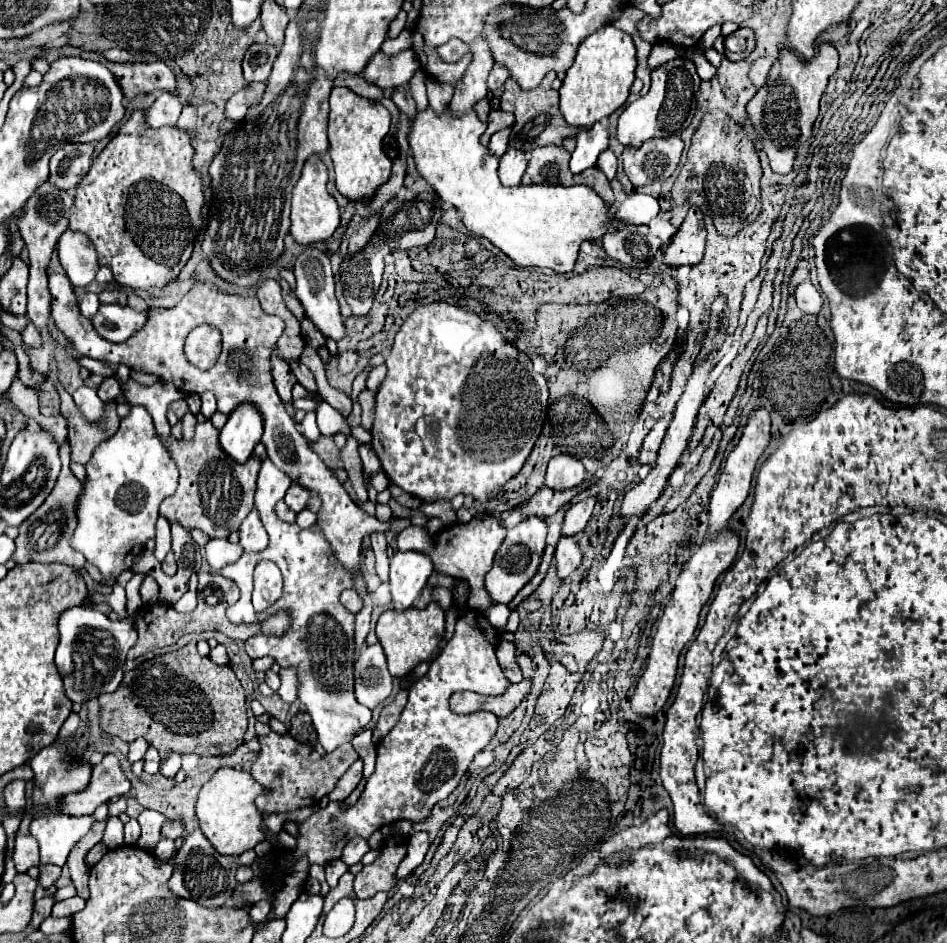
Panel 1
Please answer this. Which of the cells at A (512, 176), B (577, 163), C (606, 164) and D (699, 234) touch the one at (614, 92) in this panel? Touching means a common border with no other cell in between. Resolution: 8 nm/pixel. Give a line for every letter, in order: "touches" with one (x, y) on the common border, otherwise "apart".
A: apart
B: touches (590, 126)
C: apart
D: apart

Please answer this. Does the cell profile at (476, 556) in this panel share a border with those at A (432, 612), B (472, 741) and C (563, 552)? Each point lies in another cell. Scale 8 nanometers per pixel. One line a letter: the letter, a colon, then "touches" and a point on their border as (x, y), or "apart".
A: apart
B: touches (476, 610)
C: apart

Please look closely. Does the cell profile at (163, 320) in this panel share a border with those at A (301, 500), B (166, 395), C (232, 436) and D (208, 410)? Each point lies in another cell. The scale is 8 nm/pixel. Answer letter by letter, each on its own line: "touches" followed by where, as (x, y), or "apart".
A: touches (304, 486)
B: touches (174, 385)
C: touches (259, 412)
D: touches (214, 397)

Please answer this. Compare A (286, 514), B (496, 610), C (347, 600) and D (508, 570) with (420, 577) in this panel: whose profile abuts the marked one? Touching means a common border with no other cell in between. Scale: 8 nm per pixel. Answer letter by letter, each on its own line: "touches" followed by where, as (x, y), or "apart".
A: apart
B: apart
C: apart
D: apart

